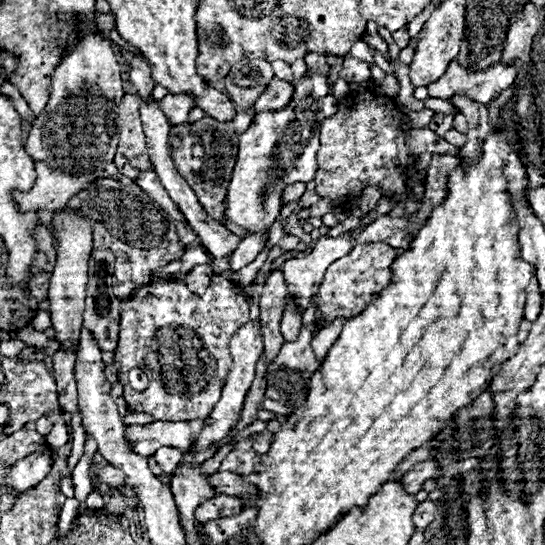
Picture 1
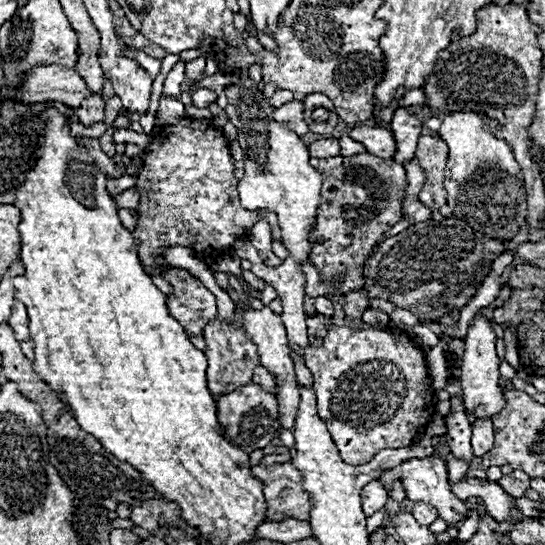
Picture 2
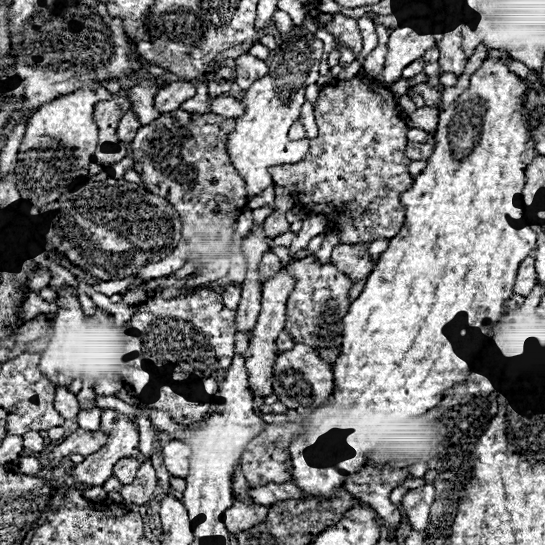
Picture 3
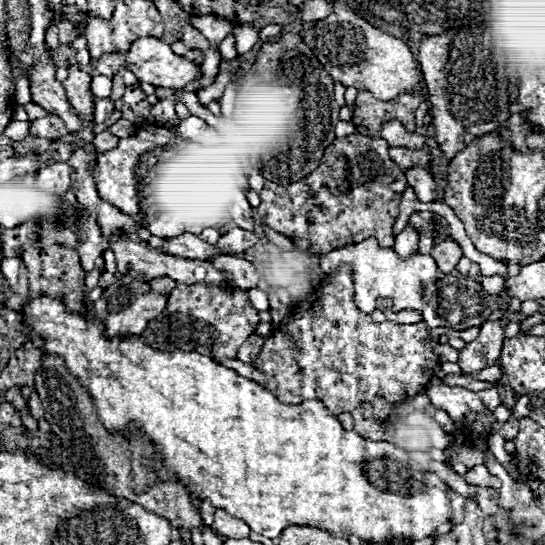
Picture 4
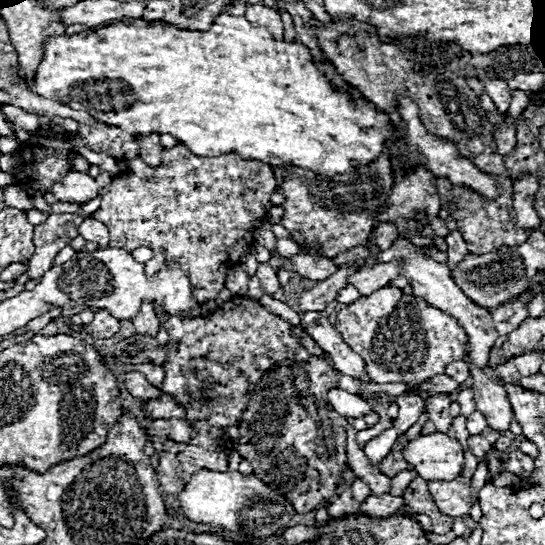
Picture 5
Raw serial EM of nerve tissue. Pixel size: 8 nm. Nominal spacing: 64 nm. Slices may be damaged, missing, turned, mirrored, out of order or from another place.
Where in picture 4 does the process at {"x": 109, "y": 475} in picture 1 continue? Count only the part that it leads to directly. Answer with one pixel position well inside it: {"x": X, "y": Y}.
{"x": 52, "y": 128}

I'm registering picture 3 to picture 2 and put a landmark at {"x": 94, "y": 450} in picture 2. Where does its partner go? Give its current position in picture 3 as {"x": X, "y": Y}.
{"x": 454, "y": 404}

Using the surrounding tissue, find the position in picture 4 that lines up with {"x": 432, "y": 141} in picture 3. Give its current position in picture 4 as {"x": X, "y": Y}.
{"x": 370, "y": 436}

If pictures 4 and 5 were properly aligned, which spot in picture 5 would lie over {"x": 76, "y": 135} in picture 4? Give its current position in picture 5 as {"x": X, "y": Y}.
{"x": 492, "y": 368}

